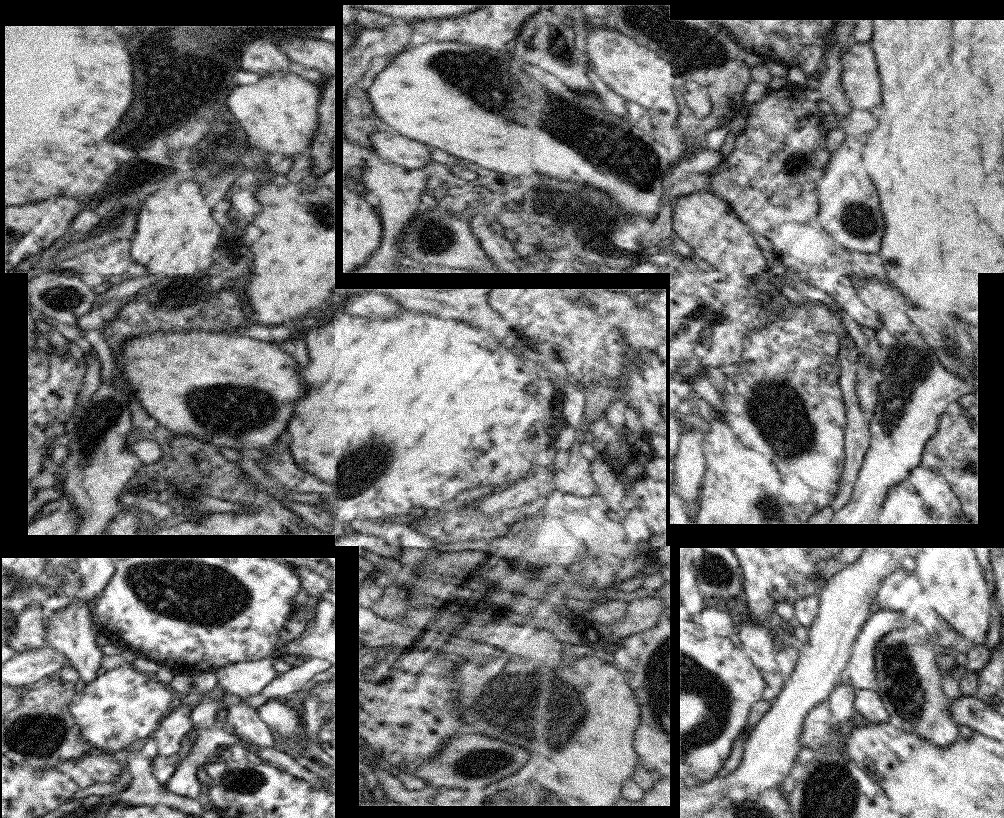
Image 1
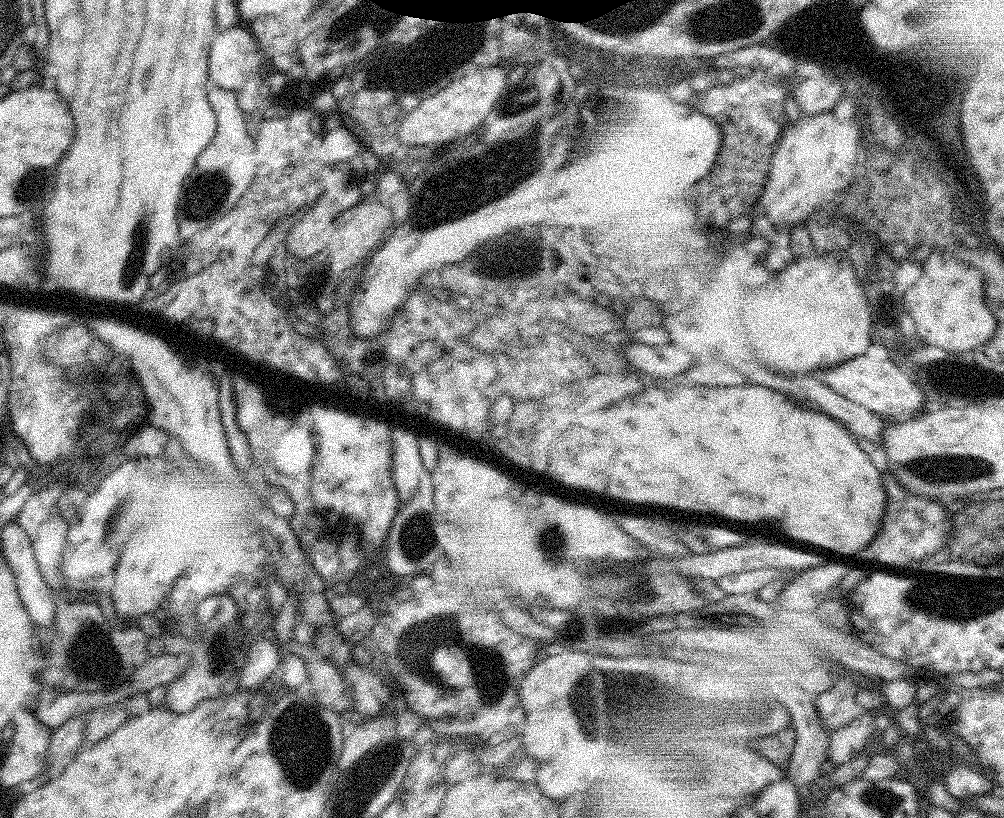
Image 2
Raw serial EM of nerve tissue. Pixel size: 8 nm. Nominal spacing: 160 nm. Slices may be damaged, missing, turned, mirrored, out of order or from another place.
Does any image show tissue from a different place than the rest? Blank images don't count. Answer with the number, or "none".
none

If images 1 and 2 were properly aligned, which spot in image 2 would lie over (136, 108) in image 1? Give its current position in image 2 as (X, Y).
(974, 134)

